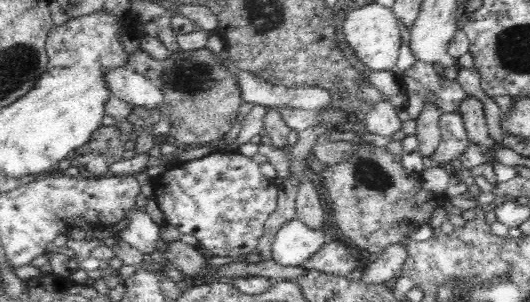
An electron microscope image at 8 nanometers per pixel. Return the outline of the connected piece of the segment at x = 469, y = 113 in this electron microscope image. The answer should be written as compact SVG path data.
M466 95L465 99L459 103L457 108L461 116L468 140L482 145L490 156L489 164L494 162L494 149L501 144L497 144L487 133L487 124L483 115L483 103L473 95Z

